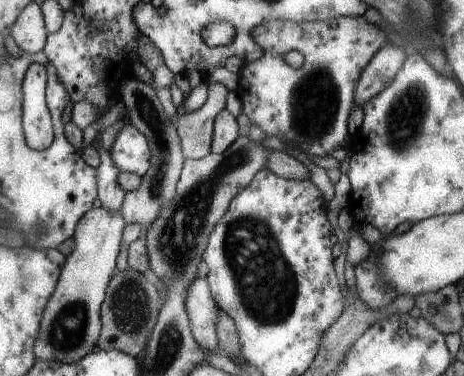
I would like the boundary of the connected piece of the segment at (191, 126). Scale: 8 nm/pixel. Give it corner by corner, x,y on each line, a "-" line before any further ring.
209,83
209,97
201,109
193,113
183,113
181,110
177,113
177,133
186,158
198,160
210,153
214,119
225,108
229,92
222,83

